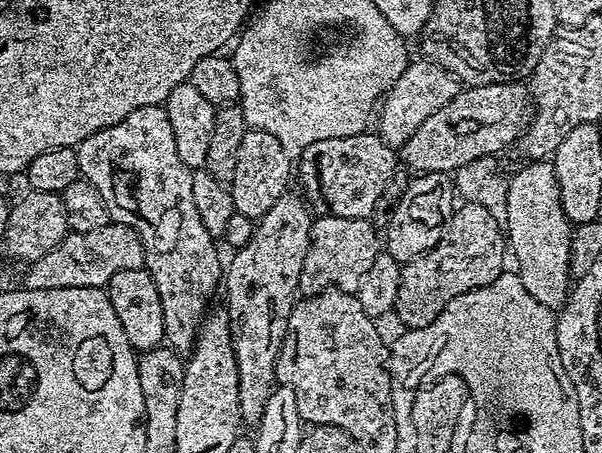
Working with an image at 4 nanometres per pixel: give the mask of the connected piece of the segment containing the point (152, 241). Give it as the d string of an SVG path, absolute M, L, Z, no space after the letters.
M163 104L141 106L141 110L133 110L129 118L85 138L77 146L77 162L80 177L96 187L108 217L116 224L132 228L139 235L144 265L157 286L157 294L161 294L166 343L180 354L190 353L195 347L199 325L208 311L207 303L218 288L220 291L225 268L222 263L219 265L216 237L205 230L201 214L197 214L197 206L193 206L193 169L177 158L177 146L173 142L173 128L169 126L166 107Z

